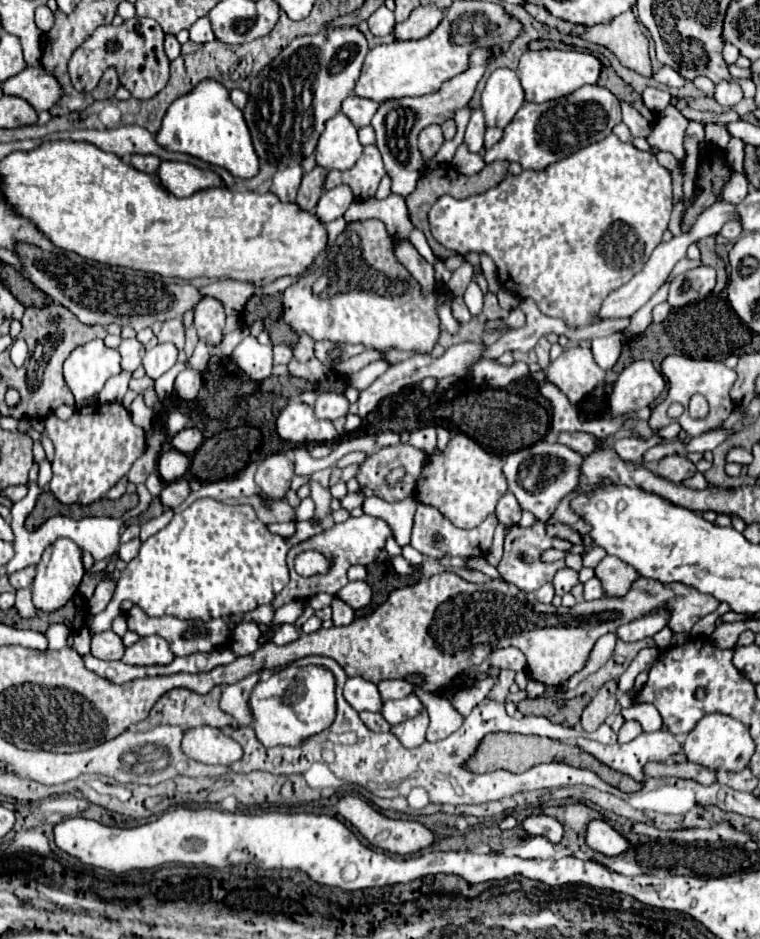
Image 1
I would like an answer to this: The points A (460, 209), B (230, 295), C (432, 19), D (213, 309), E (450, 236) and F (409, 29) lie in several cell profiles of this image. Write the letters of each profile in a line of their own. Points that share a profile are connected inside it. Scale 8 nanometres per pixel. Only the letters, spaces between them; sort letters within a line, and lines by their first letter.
A E
B
C F
D

